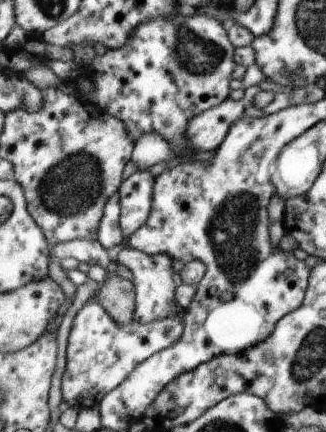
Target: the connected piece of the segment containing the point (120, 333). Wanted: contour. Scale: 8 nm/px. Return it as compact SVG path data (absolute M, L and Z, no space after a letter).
M94 299L88 300L75 314L67 337L64 356L65 367L60 384L61 400L66 402L70 408L96 407L102 397L115 386L118 386L137 364L140 364L155 352L172 346L180 338L182 327L180 318L163 318L161 321L142 325L133 320L126 326L118 326L118 324L114 324L114 320L108 318L108 314L98 306Z

